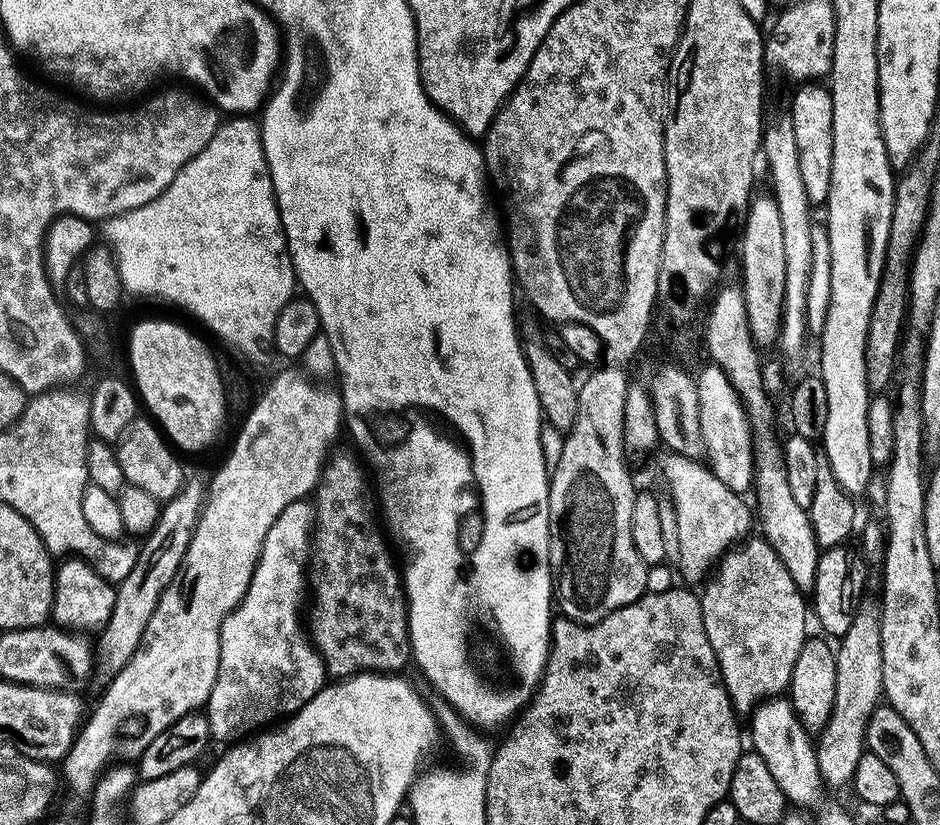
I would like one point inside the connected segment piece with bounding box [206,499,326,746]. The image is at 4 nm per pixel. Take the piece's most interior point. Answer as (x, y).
(268, 667)

